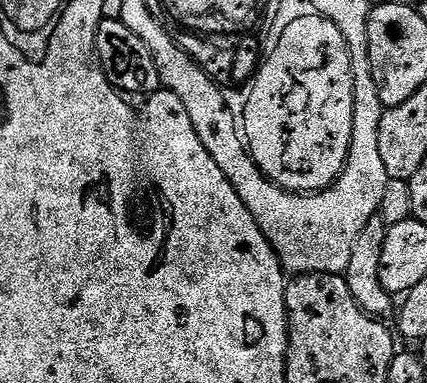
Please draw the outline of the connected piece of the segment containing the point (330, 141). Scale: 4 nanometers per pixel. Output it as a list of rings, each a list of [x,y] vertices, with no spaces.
[[[303,19],[303,22],[295,23],[291,30],[283,36],[278,51],[275,51],[275,59],[271,59],[271,63],[267,63],[267,67],[264,67],[259,87],[255,87],[254,93],[246,95],[244,103],[247,104],[243,107],[243,115],[241,111],[241,130],[245,146],[251,152],[251,159],[270,182],[285,191],[314,193],[333,186],[339,180],[339,174],[343,171],[347,154],[351,148],[353,135],[353,65],[351,64],[351,54],[345,45],[345,37],[341,37],[341,31],[337,29],[337,25],[333,25],[328,19]]]

